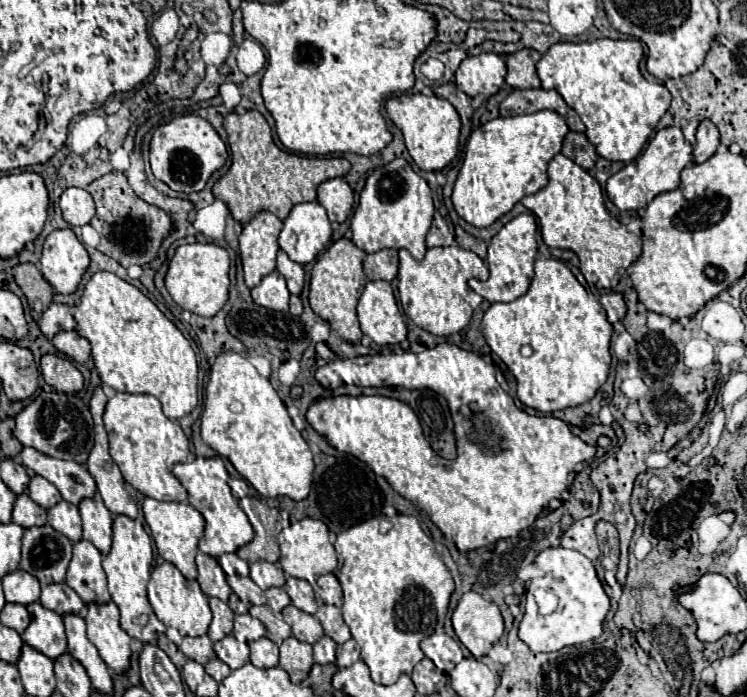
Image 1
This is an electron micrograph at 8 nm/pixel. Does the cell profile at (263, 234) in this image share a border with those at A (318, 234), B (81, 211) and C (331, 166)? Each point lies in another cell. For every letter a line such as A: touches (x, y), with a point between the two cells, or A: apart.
A: touches (279, 235)
B: apart
C: touches (265, 210)

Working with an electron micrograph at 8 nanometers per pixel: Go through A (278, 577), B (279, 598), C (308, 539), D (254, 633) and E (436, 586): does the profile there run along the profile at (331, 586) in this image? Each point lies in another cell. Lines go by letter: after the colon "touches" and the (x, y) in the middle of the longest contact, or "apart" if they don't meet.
A: apart
B: apart
C: touches (320, 576)
D: apart
E: touches (342, 597)

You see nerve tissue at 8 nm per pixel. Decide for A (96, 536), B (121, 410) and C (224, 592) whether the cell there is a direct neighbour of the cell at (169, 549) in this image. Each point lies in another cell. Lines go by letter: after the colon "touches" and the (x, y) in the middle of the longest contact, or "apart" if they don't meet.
A: apart
B: touches (164, 500)
C: touches (196, 565)

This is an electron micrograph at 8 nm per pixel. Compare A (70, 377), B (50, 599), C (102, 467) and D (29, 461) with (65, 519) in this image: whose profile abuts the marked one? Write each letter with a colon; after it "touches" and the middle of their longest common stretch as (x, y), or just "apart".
A: apart
B: apart
C: apart
D: touches (69, 502)

